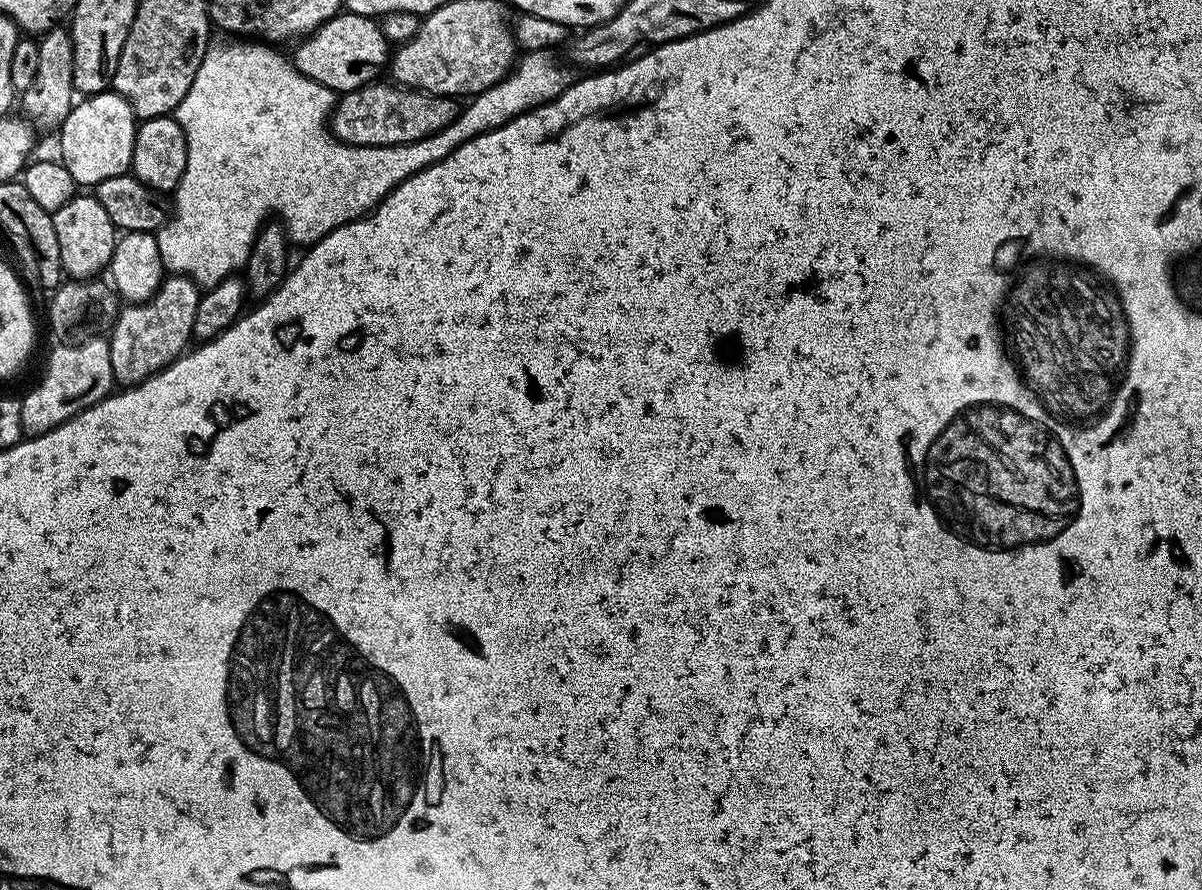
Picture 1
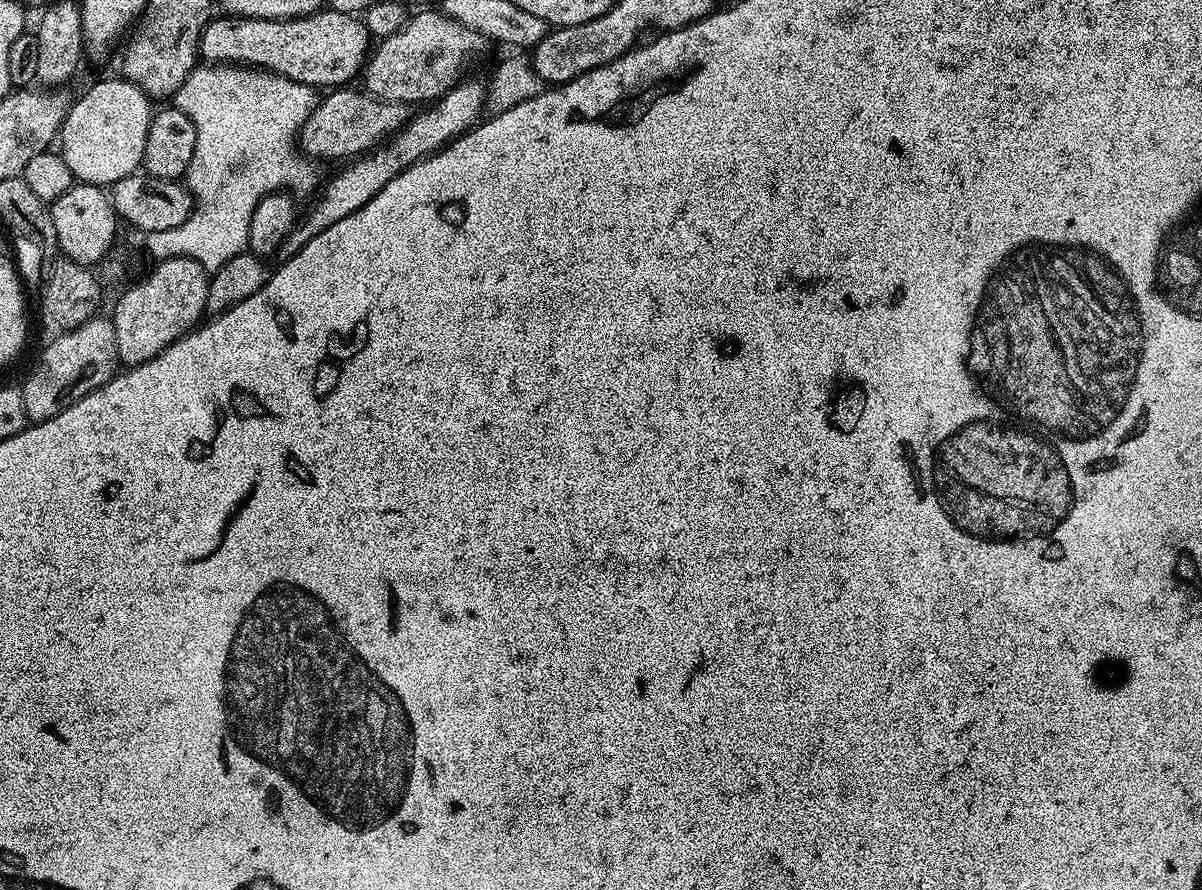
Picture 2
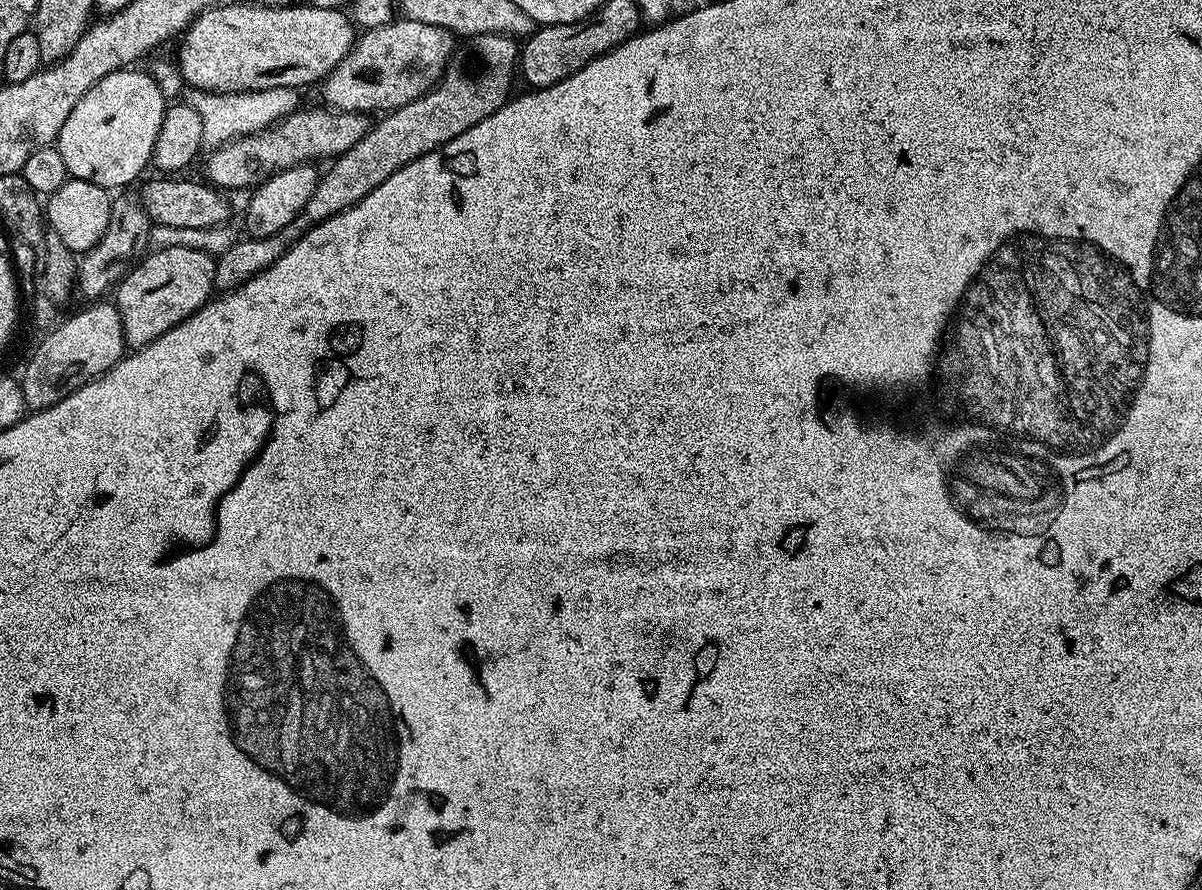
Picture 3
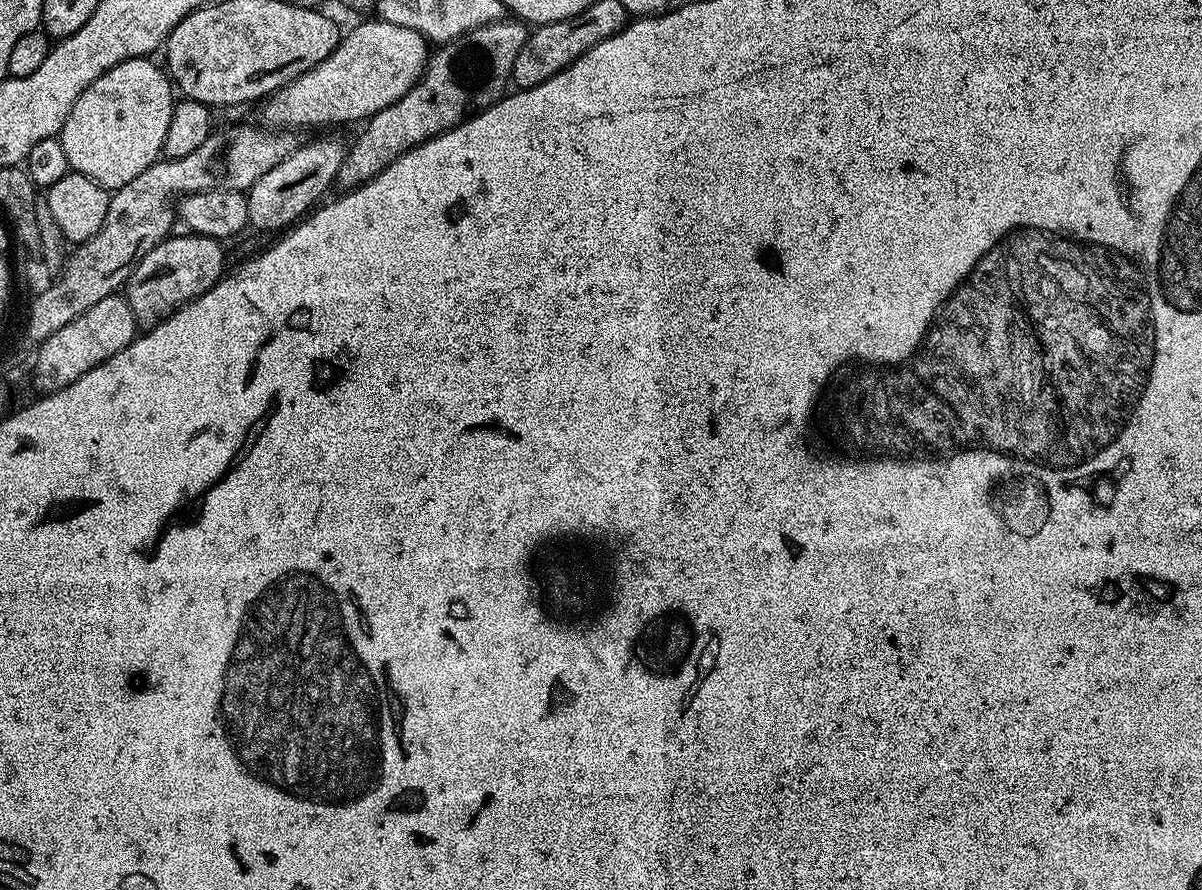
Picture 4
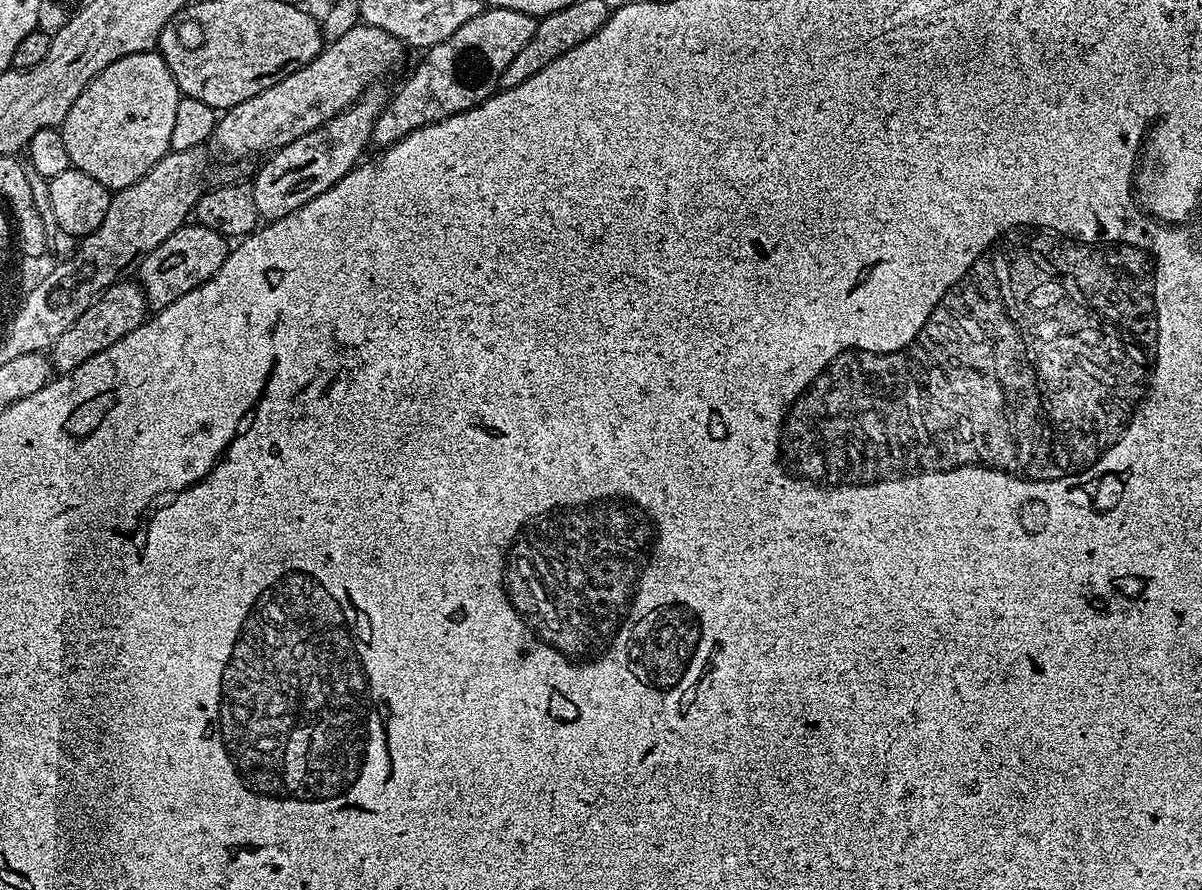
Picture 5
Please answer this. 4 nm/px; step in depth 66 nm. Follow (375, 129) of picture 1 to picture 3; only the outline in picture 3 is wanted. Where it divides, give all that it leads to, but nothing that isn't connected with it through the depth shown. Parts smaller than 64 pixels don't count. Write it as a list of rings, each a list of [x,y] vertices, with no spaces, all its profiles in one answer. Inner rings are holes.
[[[319,106],[297,110],[290,116],[260,132],[252,132],[248,136],[236,136],[224,144],[217,144],[211,149],[208,161],[204,164],[207,183],[217,189],[246,188],[278,172],[282,168],[293,168],[295,164],[307,164],[316,160],[331,161],[340,156],[358,138],[368,133],[370,120],[362,112],[337,112],[334,108]]]

